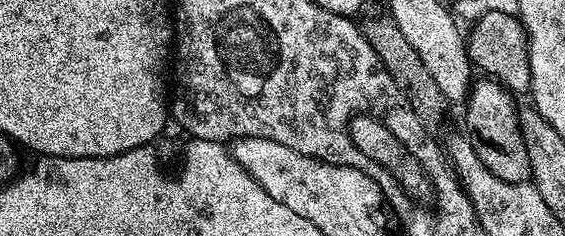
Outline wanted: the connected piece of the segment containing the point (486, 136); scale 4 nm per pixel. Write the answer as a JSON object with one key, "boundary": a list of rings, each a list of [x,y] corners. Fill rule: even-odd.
{"boundary":[[[492,78],[474,79],[471,91],[464,101],[465,128],[475,154],[479,154],[479,162],[495,174],[495,178],[503,178],[503,182],[526,183],[530,179],[531,162],[527,158],[527,142],[523,142],[523,130],[519,126],[519,104],[516,104],[514,93],[505,85]]]}

